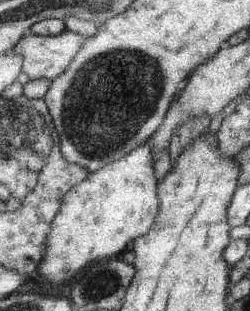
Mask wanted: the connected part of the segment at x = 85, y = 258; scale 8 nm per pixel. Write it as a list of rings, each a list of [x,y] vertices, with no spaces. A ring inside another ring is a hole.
[[[151,139],[143,142],[134,151],[125,157],[103,168],[91,173],[85,181],[67,193],[67,205],[63,205],[63,213],[55,218],[55,229],[50,231],[46,239],[46,251],[38,265],[37,273],[39,279],[51,287],[63,285],[72,277],[75,277],[85,265],[92,261],[121,256],[121,251],[127,249],[127,245],[136,237],[141,237],[150,232],[154,219],[158,214],[159,198],[157,197],[157,186],[159,181],[153,172],[154,153],[151,151]]]

